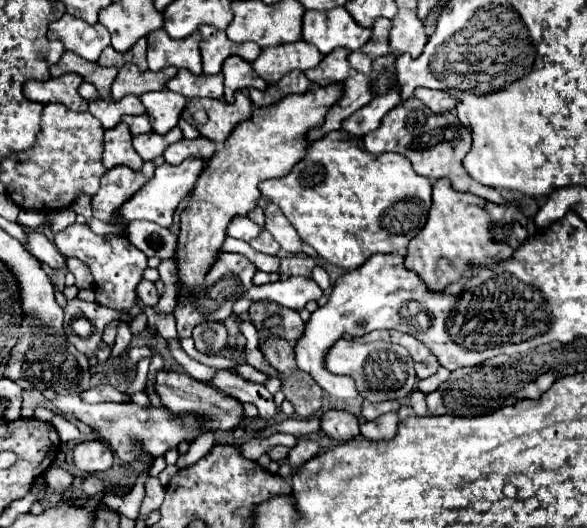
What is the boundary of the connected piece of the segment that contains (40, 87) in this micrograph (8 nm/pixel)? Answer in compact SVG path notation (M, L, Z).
M66 73L56 79L48 81L28 81L24 85L24 95L32 101L48 103L62 103L72 111L88 111L88 101L78 95L78 85L82 83L80 75Z

